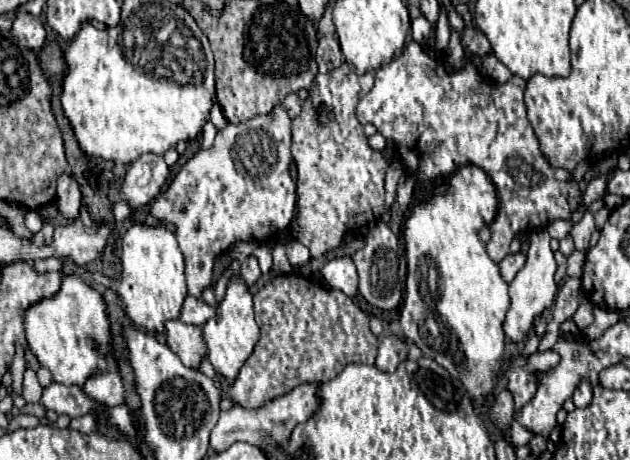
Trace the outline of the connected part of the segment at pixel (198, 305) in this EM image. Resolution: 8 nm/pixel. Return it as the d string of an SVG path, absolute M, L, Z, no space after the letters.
M186 296L184 300L184 308L180 312L180 320L186 324L194 324L194 326L204 326L208 318L214 316L214 308L208 306L202 300L196 300L192 296Z

